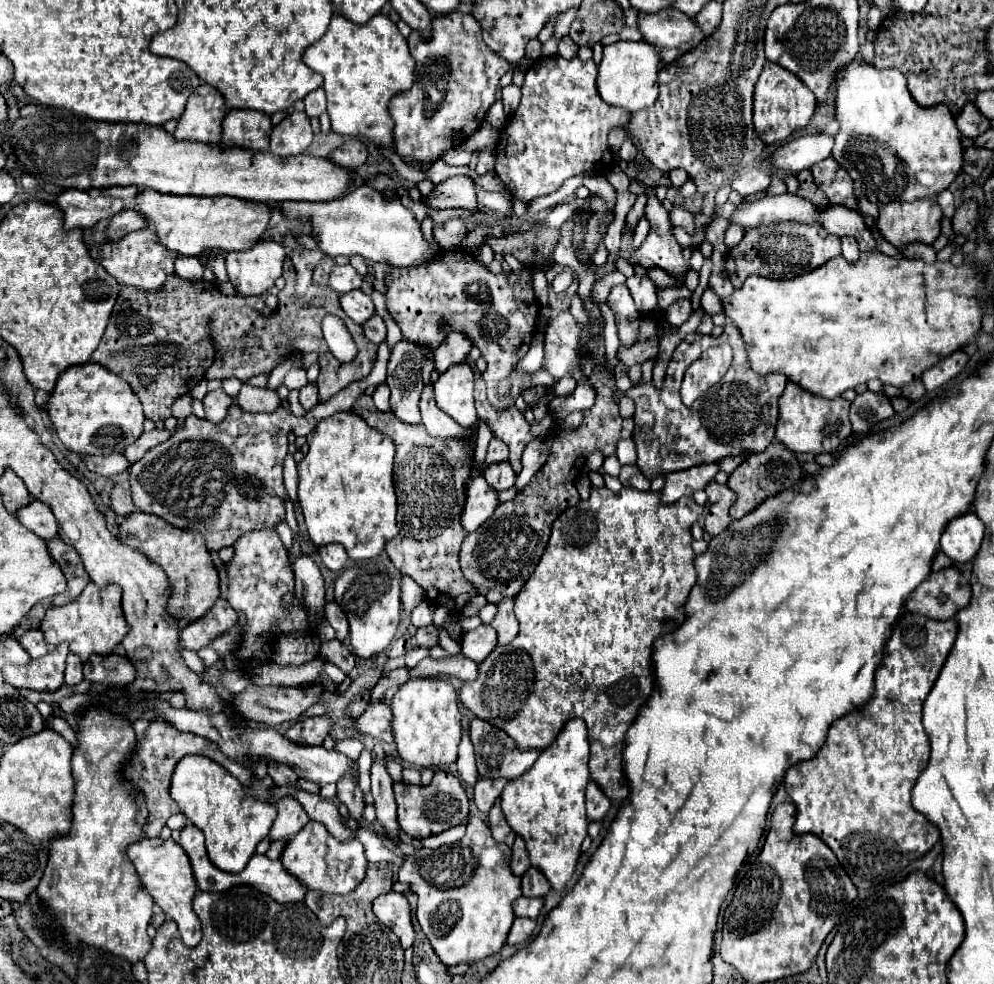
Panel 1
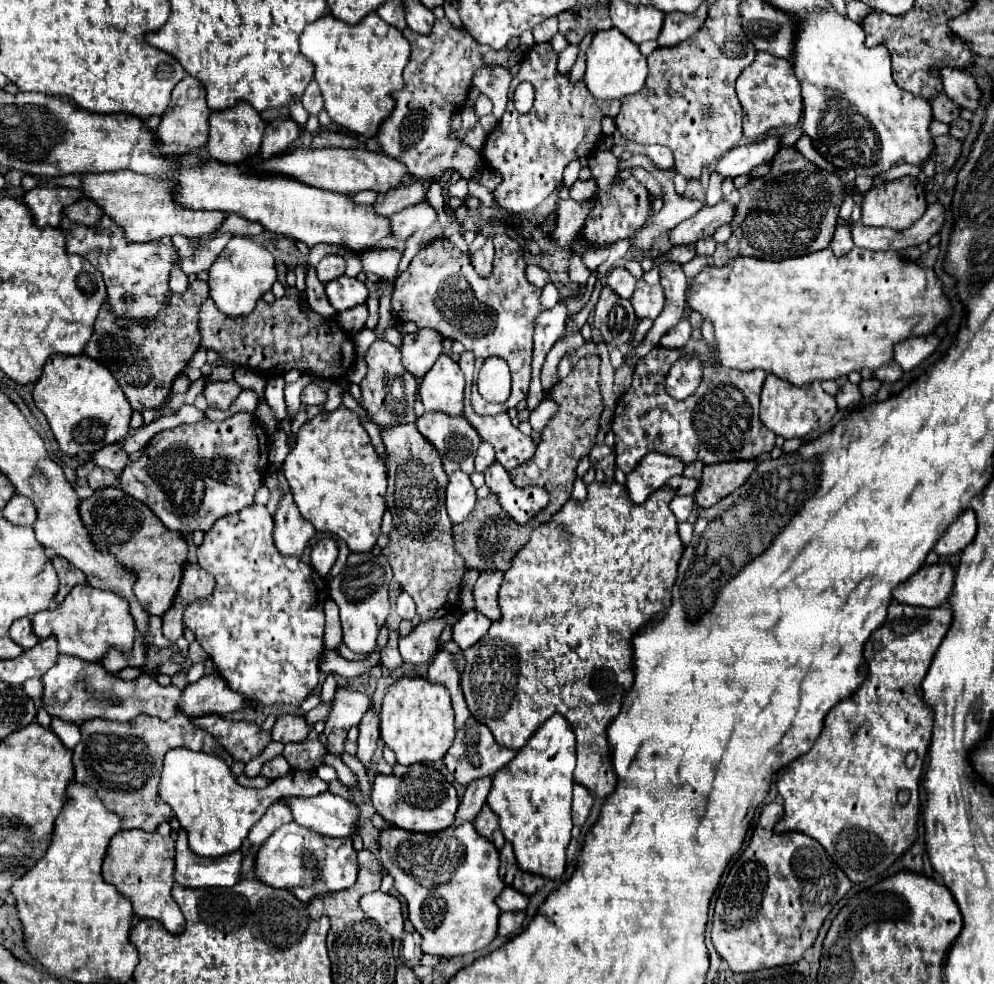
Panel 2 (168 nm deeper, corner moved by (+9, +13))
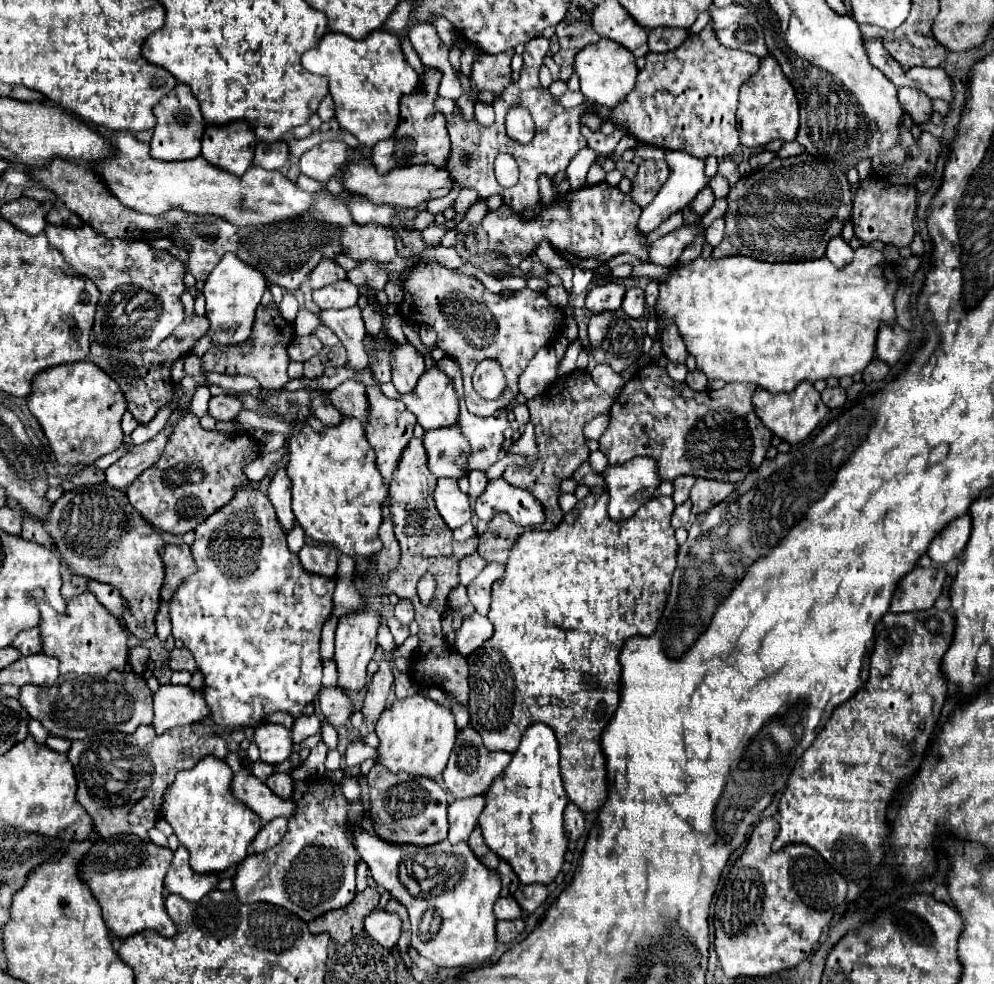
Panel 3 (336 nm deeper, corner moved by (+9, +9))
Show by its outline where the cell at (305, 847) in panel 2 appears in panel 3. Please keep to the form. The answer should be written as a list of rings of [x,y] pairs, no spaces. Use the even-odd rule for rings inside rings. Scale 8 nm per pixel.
[[[324,776],[296,780],[292,798],[296,802],[296,812],[292,818],[288,818],[286,838],[264,854],[250,854],[236,868],[234,894],[244,904],[268,902],[268,904],[292,910],[294,914],[304,918],[304,922],[310,922],[320,914],[326,914],[328,910],[348,906],[348,902],[352,902],[352,898],[356,896],[356,864],[360,862],[360,854],[356,846],[352,846],[348,828],[362,824],[364,806],[362,802],[348,802],[342,794],[342,786],[338,782],[332,782],[330,778],[326,780]]]

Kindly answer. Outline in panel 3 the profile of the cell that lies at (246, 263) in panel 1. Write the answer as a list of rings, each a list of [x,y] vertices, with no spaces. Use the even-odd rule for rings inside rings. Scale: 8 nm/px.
[[[226,254],[204,284],[202,294],[206,298],[206,318],[210,320],[210,330],[196,342],[192,352],[201,358],[210,348],[210,344],[242,344],[244,340],[248,340],[248,336],[252,334],[254,312],[264,290],[266,282],[258,270],[246,266],[234,254]]]

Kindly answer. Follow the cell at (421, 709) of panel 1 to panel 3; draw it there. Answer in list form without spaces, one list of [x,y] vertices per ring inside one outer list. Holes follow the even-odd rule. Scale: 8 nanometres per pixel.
[[[414,694],[404,700],[394,700],[390,708],[380,714],[378,728],[378,764],[390,772],[406,772],[412,776],[438,778],[448,762],[448,756],[456,742],[456,724],[452,712],[440,708],[422,694]]]

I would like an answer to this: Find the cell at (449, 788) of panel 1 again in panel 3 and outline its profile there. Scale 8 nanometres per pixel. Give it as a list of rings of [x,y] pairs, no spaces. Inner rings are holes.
[[[378,764],[372,766],[366,780],[370,786],[370,816],[374,822],[374,834],[378,838],[384,838],[384,842],[392,842],[398,846],[432,846],[446,840],[448,796],[436,780],[410,776],[406,772],[392,774]]]

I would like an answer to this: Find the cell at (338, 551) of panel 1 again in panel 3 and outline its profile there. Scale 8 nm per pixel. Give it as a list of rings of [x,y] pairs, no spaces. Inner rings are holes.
[[[306,544],[300,554],[300,564],[306,572],[320,574],[320,576],[334,576],[338,564],[338,550],[332,546],[322,544]]]

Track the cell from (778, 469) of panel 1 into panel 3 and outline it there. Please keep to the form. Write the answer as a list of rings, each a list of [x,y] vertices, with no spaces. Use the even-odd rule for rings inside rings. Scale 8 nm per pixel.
[[[696,478],[696,484],[692,486],[692,512],[700,514],[706,512],[708,508],[716,506],[718,502],[722,502],[728,494],[734,492],[734,484],[728,482],[716,482],[716,480],[704,480],[704,478]]]

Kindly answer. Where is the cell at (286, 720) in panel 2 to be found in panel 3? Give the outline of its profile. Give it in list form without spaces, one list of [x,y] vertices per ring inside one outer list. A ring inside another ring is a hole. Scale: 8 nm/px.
[[[262,724],[254,730],[254,744],[260,750],[260,760],[266,764],[282,764],[292,754],[290,730],[280,724]]]

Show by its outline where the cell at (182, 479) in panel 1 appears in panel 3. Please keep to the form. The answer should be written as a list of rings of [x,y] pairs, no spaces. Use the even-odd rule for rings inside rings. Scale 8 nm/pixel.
[[[188,412],[174,424],[160,460],[128,486],[126,496],[152,526],[182,536],[232,500],[234,492],[248,482],[242,468],[258,454],[260,446],[248,434],[226,438],[208,432],[200,426],[198,416]]]

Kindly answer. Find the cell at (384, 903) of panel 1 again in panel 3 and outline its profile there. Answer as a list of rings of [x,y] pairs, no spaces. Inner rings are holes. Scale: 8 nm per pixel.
[[[386,910],[382,912],[372,912],[364,920],[364,932],[382,948],[392,950],[400,938],[400,918],[396,914],[388,914]]]

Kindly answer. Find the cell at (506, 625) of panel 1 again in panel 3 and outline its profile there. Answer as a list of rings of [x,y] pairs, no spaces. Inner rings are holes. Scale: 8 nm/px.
[[[486,564],[486,568],[468,584],[468,598],[478,614],[486,616],[490,608],[490,592],[492,584],[504,574],[504,564]]]

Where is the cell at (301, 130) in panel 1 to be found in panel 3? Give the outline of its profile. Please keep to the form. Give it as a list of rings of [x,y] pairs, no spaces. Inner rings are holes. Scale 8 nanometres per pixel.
[[[258,142],[256,144],[254,166],[264,166],[264,170],[278,170],[286,160],[288,160],[286,142],[276,142],[276,144]]]

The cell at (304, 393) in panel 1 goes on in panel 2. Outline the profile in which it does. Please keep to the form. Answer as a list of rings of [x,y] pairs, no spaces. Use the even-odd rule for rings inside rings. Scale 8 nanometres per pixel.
[[[308,384],[300,396],[302,404],[306,406],[318,406],[318,404],[324,404],[326,402],[326,394],[316,386],[316,384]]]

